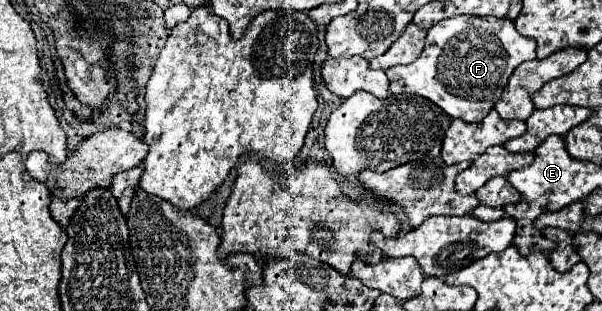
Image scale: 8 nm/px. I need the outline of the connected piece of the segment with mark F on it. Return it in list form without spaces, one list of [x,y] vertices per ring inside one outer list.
[[[455,16],[429,28],[425,48],[415,62],[407,66],[393,66],[387,70],[389,92],[417,94],[439,106],[449,118],[463,118],[463,122],[481,122],[493,110],[493,104],[501,98],[501,92],[513,70],[527,60],[535,60],[535,42],[523,38],[515,30],[515,24],[511,20]]]

